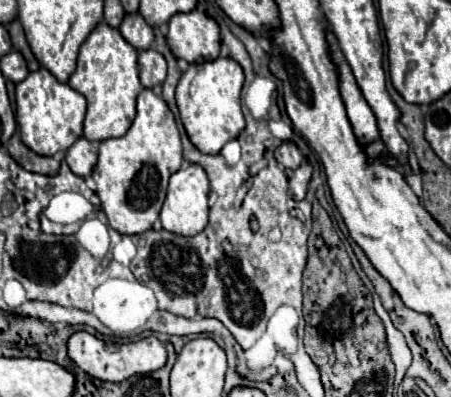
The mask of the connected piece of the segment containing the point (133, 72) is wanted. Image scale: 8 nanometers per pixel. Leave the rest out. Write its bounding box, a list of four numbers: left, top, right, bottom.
[67,21,143,141]

